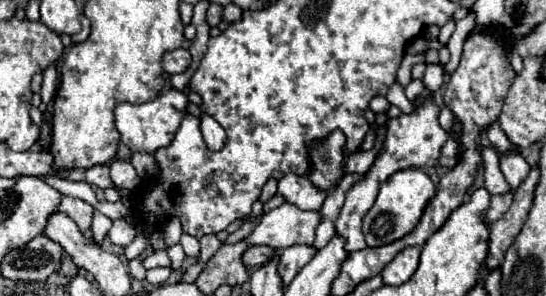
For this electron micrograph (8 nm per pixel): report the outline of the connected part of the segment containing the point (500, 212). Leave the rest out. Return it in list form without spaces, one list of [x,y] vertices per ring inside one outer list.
[[[513,191],[507,193],[507,195],[493,195],[491,197],[491,207],[487,211],[487,223],[503,217],[507,213],[507,209],[511,207],[511,201],[513,201]]]

